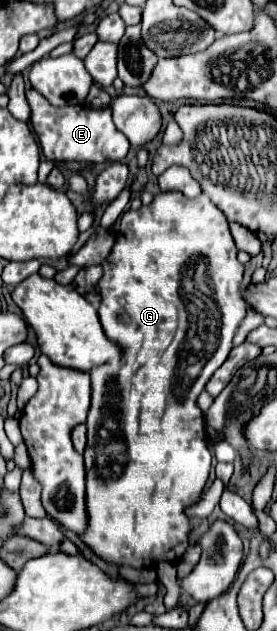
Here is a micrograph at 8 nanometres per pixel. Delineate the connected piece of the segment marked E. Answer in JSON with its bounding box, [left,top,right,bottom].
[26,90,130,164]

